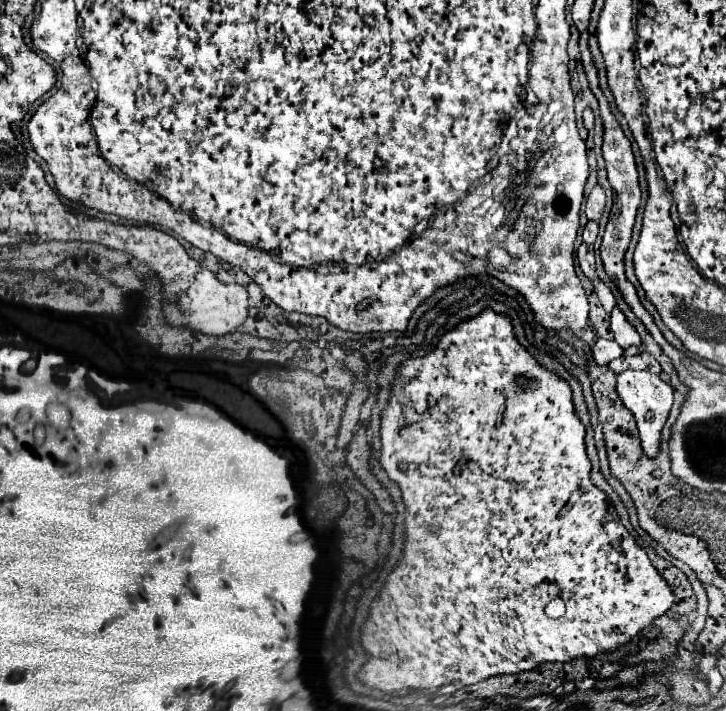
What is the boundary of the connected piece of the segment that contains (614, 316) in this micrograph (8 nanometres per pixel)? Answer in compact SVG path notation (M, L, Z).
M616 305L610 313L610 329L614 333L614 339L616 343L622 347L622 349L628 349L632 345L640 347L640 335L638 331L634 329L634 325L626 319L626 315L620 311L620 307Z

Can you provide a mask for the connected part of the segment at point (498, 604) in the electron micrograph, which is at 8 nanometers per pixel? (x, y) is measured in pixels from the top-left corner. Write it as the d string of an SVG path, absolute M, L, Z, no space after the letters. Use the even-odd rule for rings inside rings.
M484 309L482 313L466 319L466 321L460 321L458 325L454 325L446 335L442 335L442 339L438 341L436 349L426 355L426 357L418 357L418 359L408 359L404 361L400 367L398 367L398 373L396 373L396 381L394 385L390 387L390 399L386 403L386 407L382 409L382 423L380 423L380 465L382 469L386 471L388 479L394 481L400 491L402 491L402 501L406 505L406 517L404 517L404 537L406 537L406 545L404 545L404 553L402 553L402 559L398 561L398 565L390 571L384 587L382 587L382 593L370 603L370 615L368 615L368 621L362 623L362 629L360 629L360 643L368 655L368 661L362 665L360 673L358 673L358 679L368 685L368 687L374 687L374 689L380 689L384 693L392 693L392 695L398 695L402 693L404 689L410 689L410 691L424 691L426 693L436 693L440 691L440 695L446 695L446 693L454 693L462 687L468 687L468 685L474 685L478 681L484 681L488 677L494 677L494 675L504 675L504 673L520 673L520 671L530 671L542 663L548 663L548 661L572 661L572 659L578 659L578 657L596 657L598 653L606 653L606 651L614 651L618 649L620 645L626 645L630 643L644 627L648 627L654 619L658 619L660 615L664 615L674 603L676 603L676 595L674 591L670 589L670 585L666 583L664 577L660 577L660 573L656 571L656 567L650 563L646 551L636 543L636 539L624 529L624 525L620 523L620 519L616 521L616 509L614 505L610 503L608 495L598 489L592 479L590 479L590 459L586 455L586 445L584 445L584 435L586 435L586 427L584 423L580 421L580 417L576 415L574 411L574 403L572 403L572 389L568 385L566 379L562 379L560 375L548 371L546 367L542 367L530 353L526 347L522 347L514 335L514 327L512 327L512 321L508 315L502 315L502 313L496 313L492 309ZM518 377L526 377L528 379L528 385L526 387L518 387ZM554 597L560 597L566 601L566 615L562 619L550 619L546 617L544 613L544 605L554 599Z

